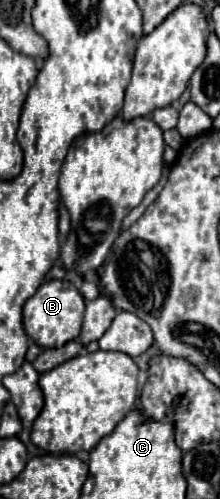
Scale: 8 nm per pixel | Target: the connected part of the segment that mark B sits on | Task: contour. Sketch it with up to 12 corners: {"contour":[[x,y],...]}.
{"contour":[[46,281],[24,305],[24,331],[42,349],[82,327],[84,297]]}

